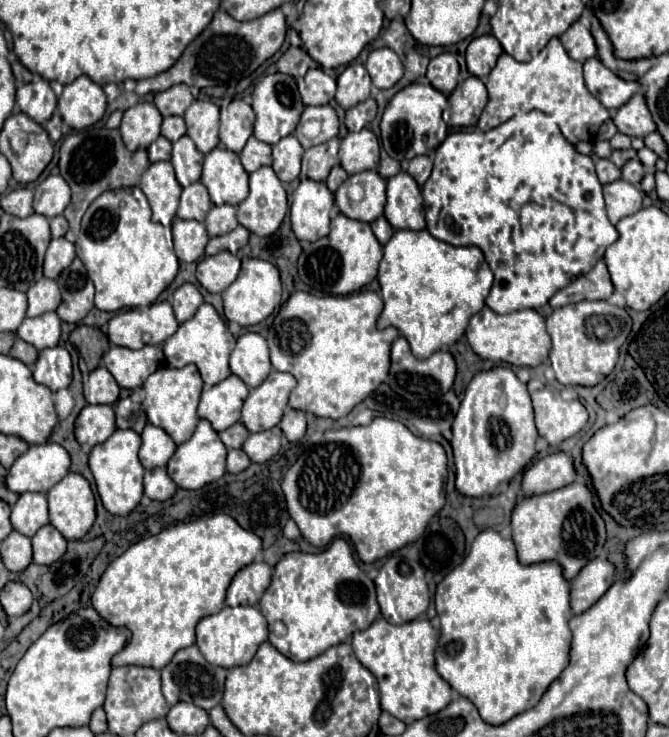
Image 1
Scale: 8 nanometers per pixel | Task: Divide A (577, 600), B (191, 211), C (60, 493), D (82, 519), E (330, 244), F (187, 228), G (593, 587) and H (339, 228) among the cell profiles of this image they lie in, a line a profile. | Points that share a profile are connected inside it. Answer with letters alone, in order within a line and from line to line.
A G
B
C D
E H
F

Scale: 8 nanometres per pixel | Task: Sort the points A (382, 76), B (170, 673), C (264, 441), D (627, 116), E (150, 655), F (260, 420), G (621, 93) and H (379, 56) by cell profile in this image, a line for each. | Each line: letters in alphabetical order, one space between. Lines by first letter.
A H
B
C
D
E
F
G

